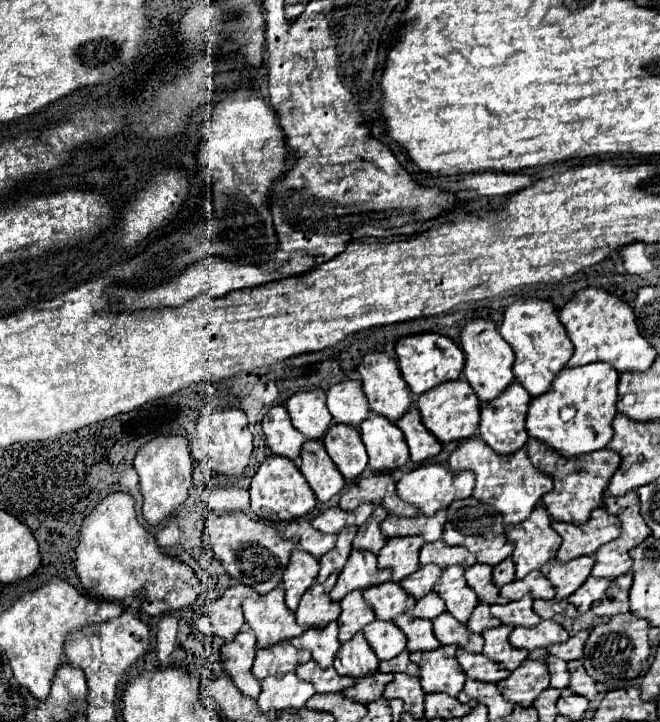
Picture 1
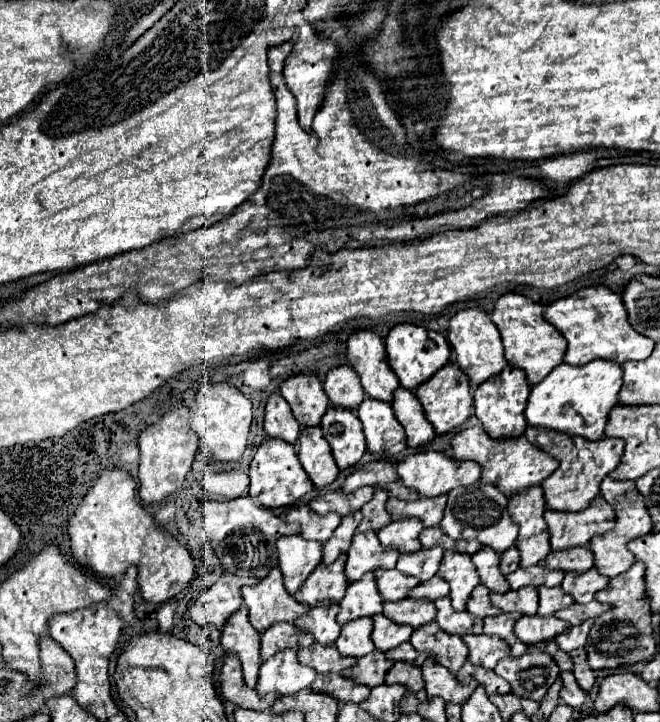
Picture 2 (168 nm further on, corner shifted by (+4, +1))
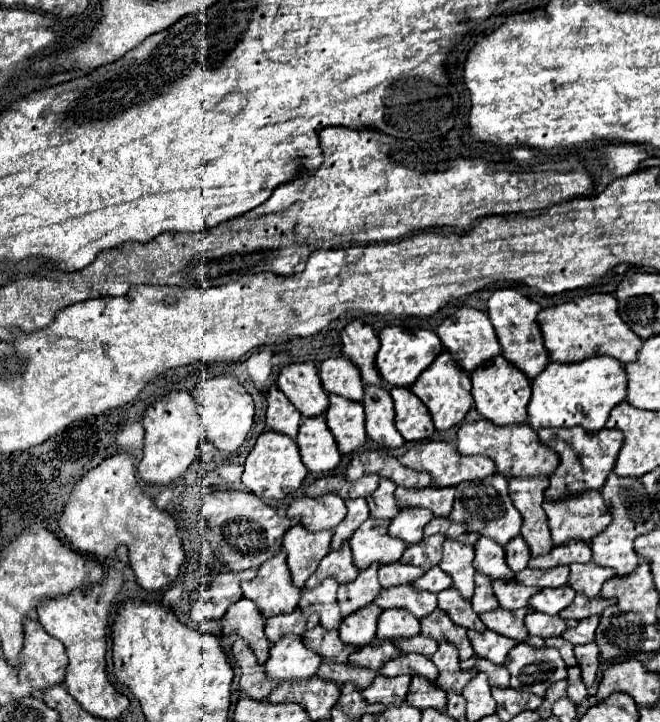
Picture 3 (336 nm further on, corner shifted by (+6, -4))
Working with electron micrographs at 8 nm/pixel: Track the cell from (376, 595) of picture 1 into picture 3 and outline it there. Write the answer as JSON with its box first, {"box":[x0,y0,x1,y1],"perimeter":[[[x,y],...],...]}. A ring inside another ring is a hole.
{"box":[378,561,424,589],"perimeter":[[[396,561],[392,565],[382,565],[378,571],[378,579],[380,579],[380,585],[388,589],[394,585],[408,585],[422,573],[424,571],[416,569],[416,565],[404,565],[404,563]]]}

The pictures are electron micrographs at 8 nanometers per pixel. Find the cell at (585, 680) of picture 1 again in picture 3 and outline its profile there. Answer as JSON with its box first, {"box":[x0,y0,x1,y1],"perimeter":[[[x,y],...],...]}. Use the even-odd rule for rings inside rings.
{"box":[574,641,600,685],"perimeter":[[[592,641],[588,645],[576,645],[574,647],[578,665],[582,669],[582,679],[586,685],[592,685],[596,679],[596,671],[600,667],[600,649],[598,645]]]}

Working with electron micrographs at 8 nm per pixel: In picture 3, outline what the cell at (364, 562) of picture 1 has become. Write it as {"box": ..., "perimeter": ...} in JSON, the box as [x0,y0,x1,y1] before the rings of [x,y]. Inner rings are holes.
{"box":[350,519,406,569],"perimeter":[[[366,519],[352,535],[350,547],[358,569],[366,569],[372,563],[394,563],[402,557],[406,545],[400,539],[388,537],[390,521]]]}

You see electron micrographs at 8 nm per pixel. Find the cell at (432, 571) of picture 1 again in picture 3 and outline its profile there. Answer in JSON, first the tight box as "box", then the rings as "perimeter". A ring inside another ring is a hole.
{"box":[402,533,444,571],"perimeter":[[[436,533],[432,537],[422,537],[420,543],[416,545],[408,545],[404,555],[402,555],[402,563],[412,563],[422,567],[424,571],[438,565],[440,557],[442,557],[442,543],[444,543],[444,535]]]}

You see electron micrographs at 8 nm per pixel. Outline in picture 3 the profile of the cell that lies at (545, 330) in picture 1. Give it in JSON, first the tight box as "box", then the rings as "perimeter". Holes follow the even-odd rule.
{"box":[488,289,550,379],"perimeter":[[[498,289],[494,295],[488,299],[488,317],[494,325],[498,343],[502,347],[502,355],[516,365],[520,371],[528,375],[528,379],[534,379],[540,369],[544,369],[550,361],[548,351],[542,341],[542,331],[536,323],[536,315],[540,311],[540,305],[518,293],[516,289]]]}

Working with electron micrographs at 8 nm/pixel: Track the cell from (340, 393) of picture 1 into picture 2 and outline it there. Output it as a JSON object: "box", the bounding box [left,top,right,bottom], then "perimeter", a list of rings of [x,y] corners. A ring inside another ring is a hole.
{"box":[324,366,364,412],"perimeter":[[[338,366],[328,372],[324,390],[334,408],[346,408],[356,412],[364,400],[364,390],[358,374],[350,366]]]}

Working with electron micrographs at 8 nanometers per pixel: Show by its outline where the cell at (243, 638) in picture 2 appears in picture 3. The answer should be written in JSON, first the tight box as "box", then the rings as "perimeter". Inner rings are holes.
{"box":[222,599,270,663],"perimeter":[[[240,599],[236,605],[232,605],[232,609],[228,609],[228,613],[222,617],[222,631],[244,637],[260,663],[268,659],[270,645],[264,637],[264,617],[260,617],[260,609],[256,609],[252,601]]]}

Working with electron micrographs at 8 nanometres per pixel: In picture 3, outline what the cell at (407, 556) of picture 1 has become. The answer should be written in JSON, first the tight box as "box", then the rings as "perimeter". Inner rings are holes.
{"box":[388,509,432,545],"perimeter":[[[402,509],[390,523],[388,535],[398,537],[406,541],[408,545],[416,543],[422,539],[424,525],[432,519],[432,513],[428,509]]]}

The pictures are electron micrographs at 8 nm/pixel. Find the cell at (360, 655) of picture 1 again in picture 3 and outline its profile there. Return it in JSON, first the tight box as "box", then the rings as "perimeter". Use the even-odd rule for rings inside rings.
{"box":[338,603,382,647],"perimeter":[[[376,603],[366,605],[364,609],[356,609],[356,613],[350,613],[340,623],[340,629],[338,629],[340,639],[344,643],[352,643],[356,647],[368,645],[376,635],[376,623],[378,623],[380,613],[382,613],[382,609]]]}

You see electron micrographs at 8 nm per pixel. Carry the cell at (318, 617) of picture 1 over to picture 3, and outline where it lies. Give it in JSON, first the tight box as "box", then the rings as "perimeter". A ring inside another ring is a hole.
{"box":[306,541,358,589],"perimeter":[[[348,541],[342,543],[340,549],[332,549],[318,565],[316,573],[306,581],[306,589],[312,589],[316,587],[322,579],[326,577],[334,577],[338,579],[340,583],[348,583],[352,579],[356,579],[358,575],[358,569],[354,565],[354,559],[352,559],[352,551],[350,551],[350,545]]]}

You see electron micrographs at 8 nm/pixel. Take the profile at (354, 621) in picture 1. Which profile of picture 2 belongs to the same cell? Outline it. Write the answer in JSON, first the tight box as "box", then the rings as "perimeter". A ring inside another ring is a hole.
{"box":[336,572,382,626],"perimeter":[[[368,572],[360,580],[348,584],[346,596],[340,602],[340,612],[336,620],[342,626],[364,616],[374,616],[378,612],[382,612],[382,598],[378,594],[374,574]]]}

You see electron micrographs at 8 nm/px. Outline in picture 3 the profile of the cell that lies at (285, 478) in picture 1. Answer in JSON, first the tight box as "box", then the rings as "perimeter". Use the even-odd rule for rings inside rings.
{"box":[242,431,308,499],"perimeter":[[[264,431],[256,439],[256,445],[252,447],[252,451],[246,457],[242,485],[258,497],[284,499],[286,495],[294,493],[302,485],[306,473],[308,473],[308,469],[300,459],[296,441],[290,437],[284,437],[282,433],[276,433],[276,431]]]}

